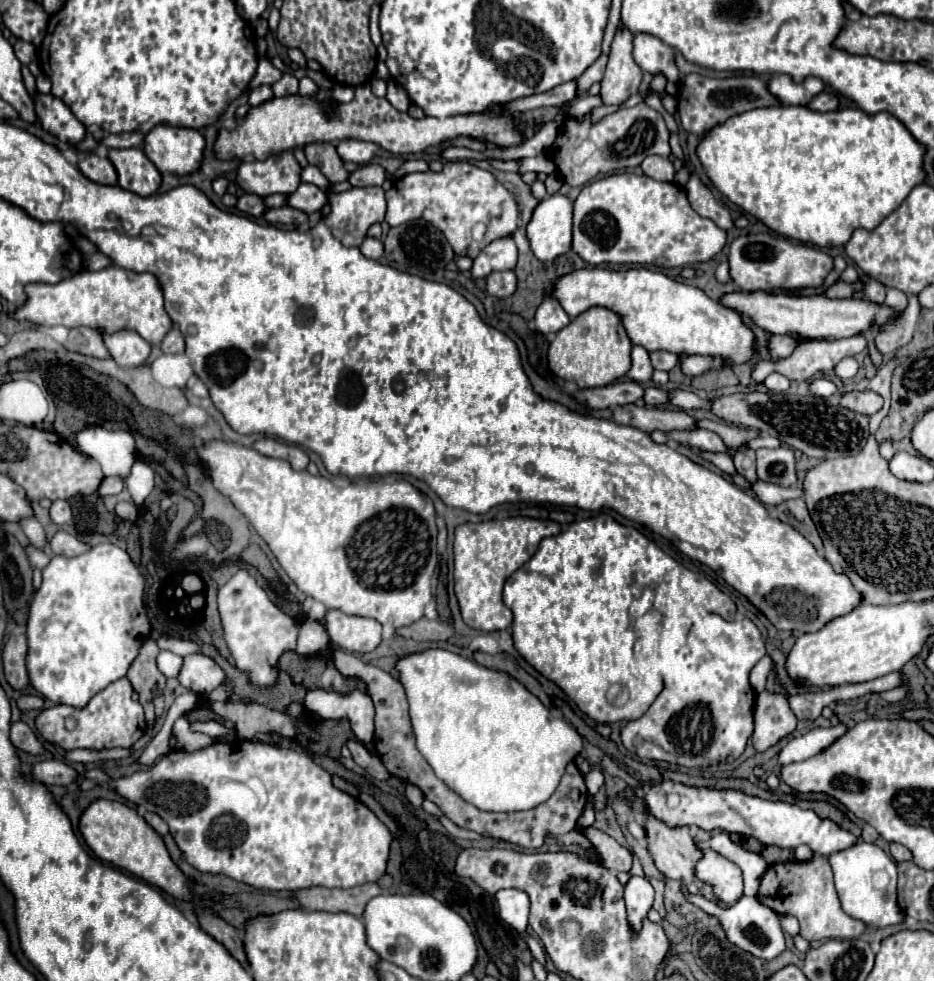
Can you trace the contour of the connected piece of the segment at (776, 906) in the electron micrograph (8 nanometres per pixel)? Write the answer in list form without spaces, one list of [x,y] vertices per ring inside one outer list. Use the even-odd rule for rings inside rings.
[[[814,855],[810,861],[774,863],[762,873],[758,887],[758,901],[778,915],[796,917],[806,941],[856,939],[866,929],[862,921],[852,919],[842,911],[826,855]]]

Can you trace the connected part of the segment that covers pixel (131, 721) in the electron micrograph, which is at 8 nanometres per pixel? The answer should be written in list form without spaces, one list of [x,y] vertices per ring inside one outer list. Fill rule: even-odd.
[[[118,679],[100,693],[96,693],[84,709],[76,709],[70,705],[54,705],[50,709],[42,709],[36,717],[36,729],[48,743],[60,745],[62,749],[112,749],[112,747],[130,747],[136,743],[144,731],[144,711],[138,701],[134,701],[134,689],[130,681]]]

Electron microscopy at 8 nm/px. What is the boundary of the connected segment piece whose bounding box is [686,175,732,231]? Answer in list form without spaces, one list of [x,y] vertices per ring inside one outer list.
[[[696,175],[690,177],[690,181],[686,183],[686,193],[688,193],[688,199],[690,199],[692,209],[698,215],[712,219],[720,229],[726,229],[728,231],[732,227],[730,213],[714,199],[712,191],[700,181],[700,177],[696,177]]]

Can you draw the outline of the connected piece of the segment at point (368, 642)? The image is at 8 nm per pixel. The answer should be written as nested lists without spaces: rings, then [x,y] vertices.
[[[332,609],[326,613],[326,631],[338,647],[350,653],[370,653],[380,643],[382,625],[376,619],[352,617]]]

